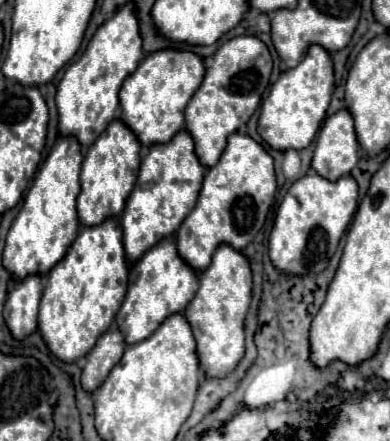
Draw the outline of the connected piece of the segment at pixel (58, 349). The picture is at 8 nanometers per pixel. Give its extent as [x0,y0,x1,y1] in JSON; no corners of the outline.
[39,219,129,363]

